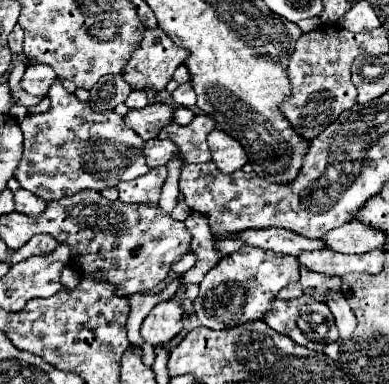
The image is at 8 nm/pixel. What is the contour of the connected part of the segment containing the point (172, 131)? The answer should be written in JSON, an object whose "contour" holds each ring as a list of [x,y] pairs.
{"contour":[[[197,114],[187,126],[179,126],[177,122],[167,124],[159,138],[169,138],[177,144],[179,152],[185,156],[185,162],[209,162],[211,152],[207,146],[207,134],[215,130],[215,120],[205,114]]]}

